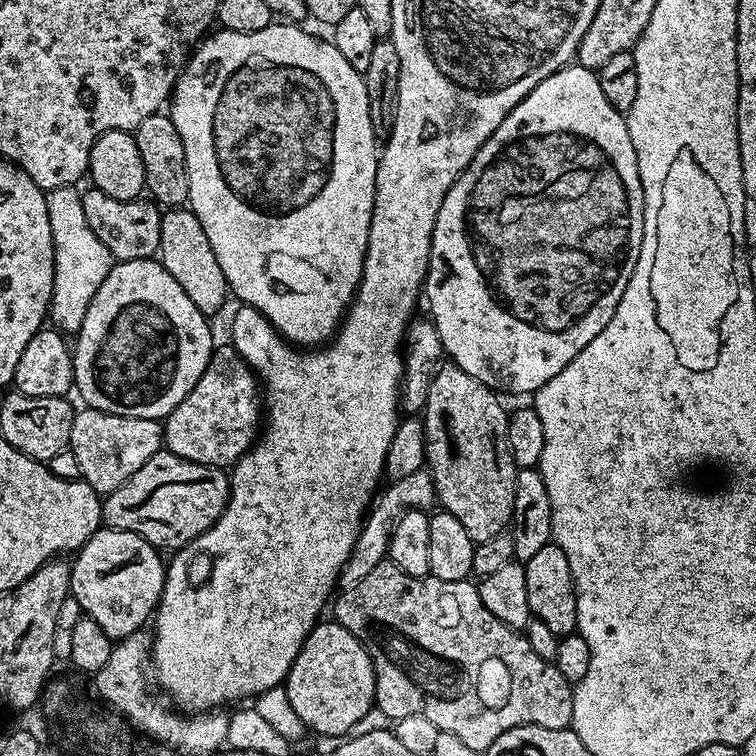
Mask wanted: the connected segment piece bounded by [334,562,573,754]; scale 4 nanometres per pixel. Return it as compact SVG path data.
M385 562L374 566L362 582L353 588L345 588L339 593L341 596L335 597L336 616L335 623L340 624L368 651L369 658L372 659L372 669L376 675L376 699L374 701L375 711L381 712L389 722L395 722L402 718L410 718L410 714L422 714L422 718L434 722L440 732L455 734L466 746L471 746L473 750L478 750L481 754L487 753L490 747L499 736L506 730L514 730L518 726L533 724L534 726L546 726L550 730L567 728L572 722L572 689L566 678L556 669L555 663L551 660L538 658L534 654L534 649L530 647L527 635L523 631L506 626L506 622L498 622L486 606L482 606L479 587L471 579L467 580L443 580L434 575L411 576L406 574L398 565Z

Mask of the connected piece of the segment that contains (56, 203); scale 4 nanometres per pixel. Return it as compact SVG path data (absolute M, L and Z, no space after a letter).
M72 186L54 188L46 196L54 246L54 286L50 320L64 334L79 333L86 318L86 310L90 310L90 302L94 294L98 294L98 286L102 286L114 263L110 250L106 250L106 246L98 242L98 234L90 230L86 214L82 214L82 195L79 191L75 192L76 190Z

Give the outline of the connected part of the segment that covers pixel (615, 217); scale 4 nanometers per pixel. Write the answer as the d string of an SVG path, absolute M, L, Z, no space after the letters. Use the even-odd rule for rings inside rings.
M579 62L559 68L550 74L486 138L468 169L458 177L446 194L434 222L434 234L428 259L428 274L424 277L423 295L428 300L431 319L436 325L447 359L456 367L466 370L470 378L478 378L487 388L504 392L528 392L534 394L558 370L562 370L602 330L606 322L614 318L617 302L622 298L630 282L630 274L638 262L644 233L644 191L638 174L638 158L634 154L634 142L630 142L630 130L625 113L614 110L602 94L599 75L593 69L584 68Z

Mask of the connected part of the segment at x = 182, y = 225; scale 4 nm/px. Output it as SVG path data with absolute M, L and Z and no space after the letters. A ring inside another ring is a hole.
M181 206L179 208L168 208L161 215L162 238L160 239L160 250L158 259L166 270L170 270L174 282L182 286L182 291L186 293L186 298L198 306L198 310L203 316L215 317L215 312L220 312L224 308L224 303L230 300L226 274L222 274L222 266L218 266L218 258L214 258L214 249L210 246L210 238L206 238L206 230L202 230L202 222L192 213L191 207Z

